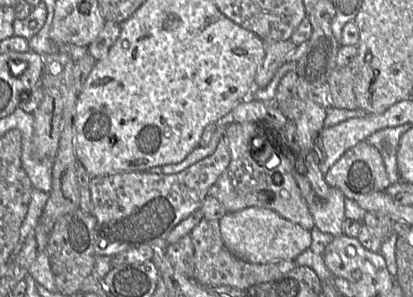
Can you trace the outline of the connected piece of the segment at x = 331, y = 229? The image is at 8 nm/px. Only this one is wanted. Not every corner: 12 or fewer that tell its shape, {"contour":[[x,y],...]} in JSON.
{"contour":[[330,187],[308,206],[315,227],[342,234],[345,196]]}

